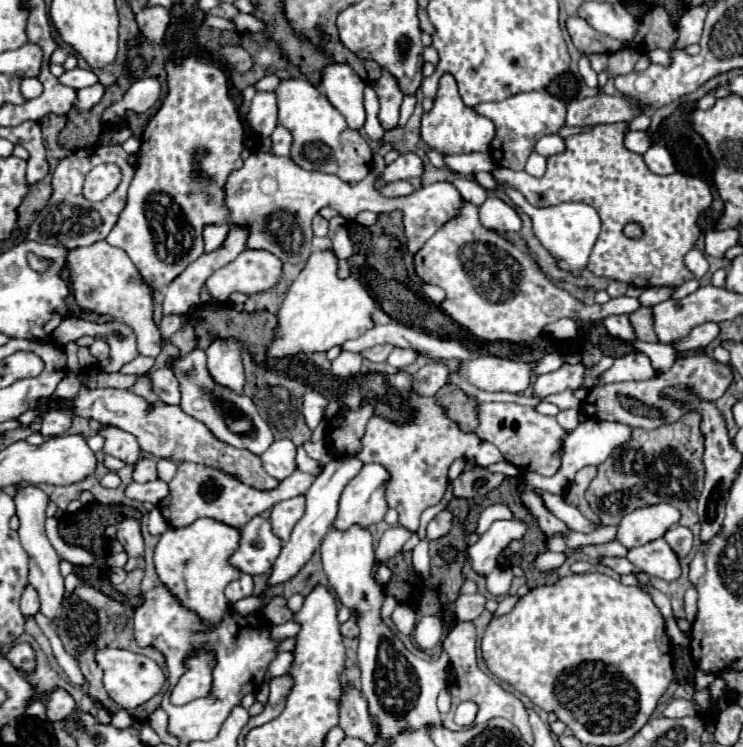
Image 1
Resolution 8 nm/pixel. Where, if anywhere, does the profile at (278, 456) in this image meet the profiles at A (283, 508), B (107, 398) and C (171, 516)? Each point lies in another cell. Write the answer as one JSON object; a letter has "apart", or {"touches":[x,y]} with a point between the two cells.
{"A":"apart","B":{"touches":[265,470]},"C":{"touches":[288,476]}}

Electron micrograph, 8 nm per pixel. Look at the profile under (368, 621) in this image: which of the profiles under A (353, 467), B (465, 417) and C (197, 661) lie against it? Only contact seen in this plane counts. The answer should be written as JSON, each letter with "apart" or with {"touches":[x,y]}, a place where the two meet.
{"A":{"touches":[323,537]},"B":"apart","C":"apart"}

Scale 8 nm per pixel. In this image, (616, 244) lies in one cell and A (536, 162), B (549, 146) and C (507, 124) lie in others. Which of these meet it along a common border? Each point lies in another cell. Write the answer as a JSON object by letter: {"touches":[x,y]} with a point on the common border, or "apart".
{"A":{"touches":[537,176]},"B":{"touches":[558,152]},"C":{"touches":[510,169]}}

